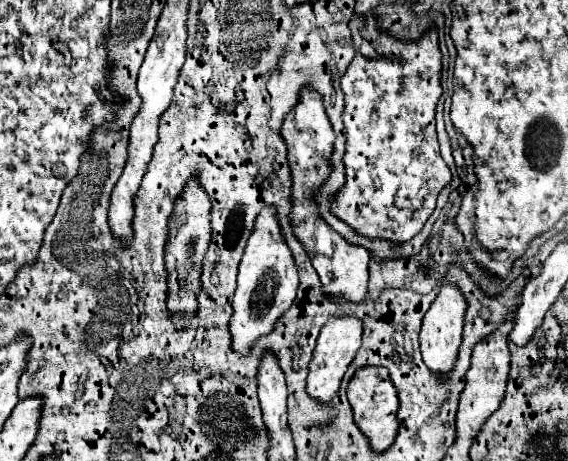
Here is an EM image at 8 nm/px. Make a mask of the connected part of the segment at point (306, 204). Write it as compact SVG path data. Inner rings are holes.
M302 87L300 99L296 107L284 117L284 123L280 127L280 135L286 141L288 149L288 163L292 173L292 217L294 217L294 233L304 243L304 249L320 277L322 291L328 297L350 301L350 303L362 303L368 293L368 261L370 255L364 247L348 245L326 221L318 215L318 205L313 198L314 187L322 185L328 177L328 159L332 153L334 143L334 131L326 117L322 95L314 89ZM326 261L326 263L320 263ZM324 267L324 271L320 271Z

